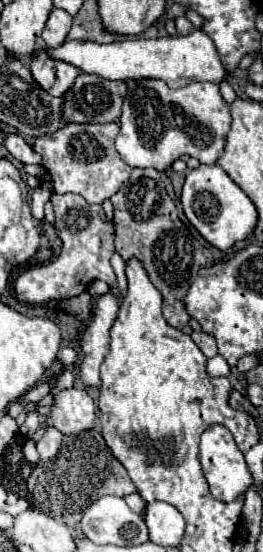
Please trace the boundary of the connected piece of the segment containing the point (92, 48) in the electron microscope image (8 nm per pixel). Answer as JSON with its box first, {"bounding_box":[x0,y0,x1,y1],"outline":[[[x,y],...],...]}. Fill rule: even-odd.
{"bounding_box":[48,29,226,87],"outline":[[[194,29],[186,37],[156,37],[156,39],[124,39],[112,43],[94,41],[64,41],[60,47],[48,47],[48,57],[70,63],[84,73],[98,75],[102,79],[162,79],[168,87],[184,87],[192,81],[222,83],[226,73],[220,65],[220,57],[212,39],[202,31]]]}

